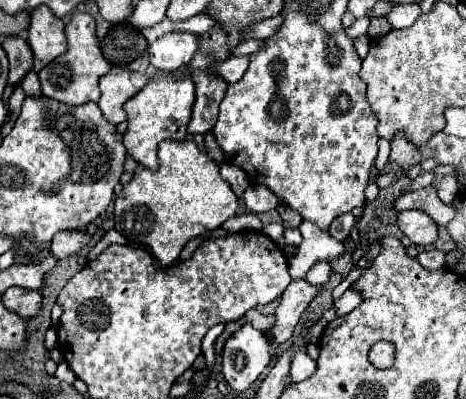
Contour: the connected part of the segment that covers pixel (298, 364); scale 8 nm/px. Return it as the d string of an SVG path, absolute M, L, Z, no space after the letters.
M306 351L294 355L292 359L292 381L306 381L316 373L316 361L306 355Z

